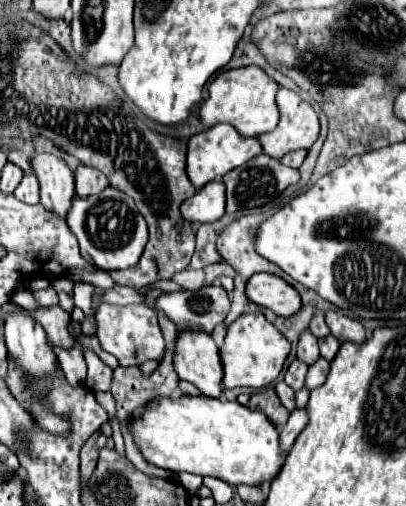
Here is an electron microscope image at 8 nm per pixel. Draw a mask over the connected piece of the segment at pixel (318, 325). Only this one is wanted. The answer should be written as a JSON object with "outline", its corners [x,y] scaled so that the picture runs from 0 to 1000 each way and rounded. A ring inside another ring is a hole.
{"outline":[[[786,615],[786,623],[776,623],[776,630],[766,630],[761,650],[766,650],[766,658],[781,662],[786,670],[796,670],[796,666],[810,658],[810,646],[805,646],[805,638],[800,638],[800,630],[796,630],[796,615]]]}

